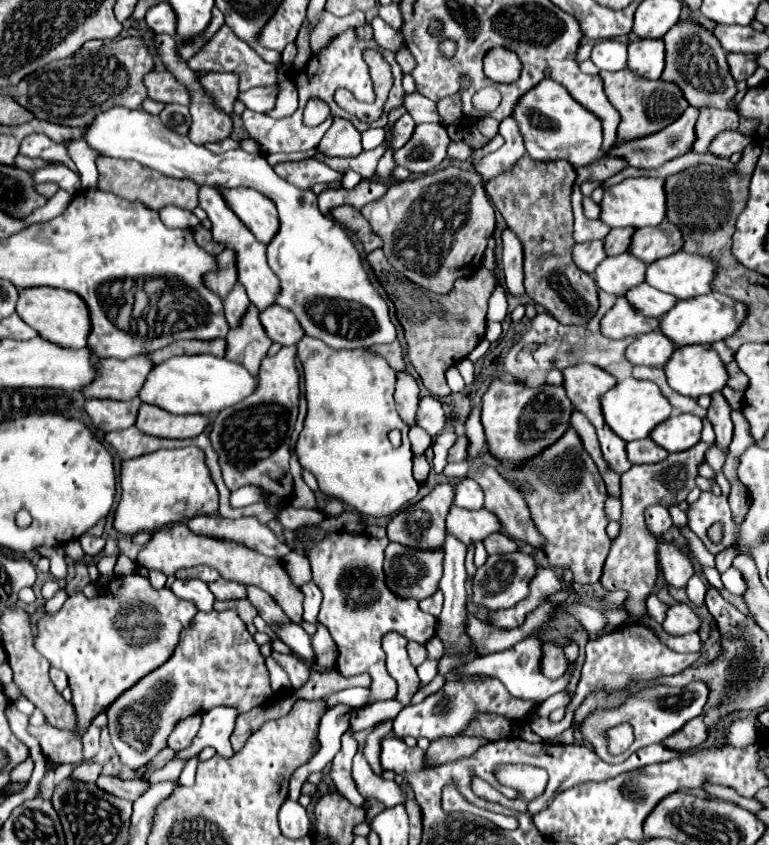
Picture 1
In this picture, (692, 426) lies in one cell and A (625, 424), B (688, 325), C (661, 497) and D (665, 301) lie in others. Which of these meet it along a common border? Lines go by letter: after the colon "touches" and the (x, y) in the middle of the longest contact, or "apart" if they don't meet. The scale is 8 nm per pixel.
A: touches (661, 423)
B: apart
C: touches (684, 450)
D: apart

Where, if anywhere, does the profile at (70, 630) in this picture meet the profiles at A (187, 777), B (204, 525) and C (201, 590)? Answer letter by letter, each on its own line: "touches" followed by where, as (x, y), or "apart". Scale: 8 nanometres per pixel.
A: apart
B: apart
C: touches (184, 599)

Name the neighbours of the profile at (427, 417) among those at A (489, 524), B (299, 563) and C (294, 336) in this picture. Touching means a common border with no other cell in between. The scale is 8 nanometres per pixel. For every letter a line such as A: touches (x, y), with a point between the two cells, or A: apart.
A: apart
B: apart
C: apart

